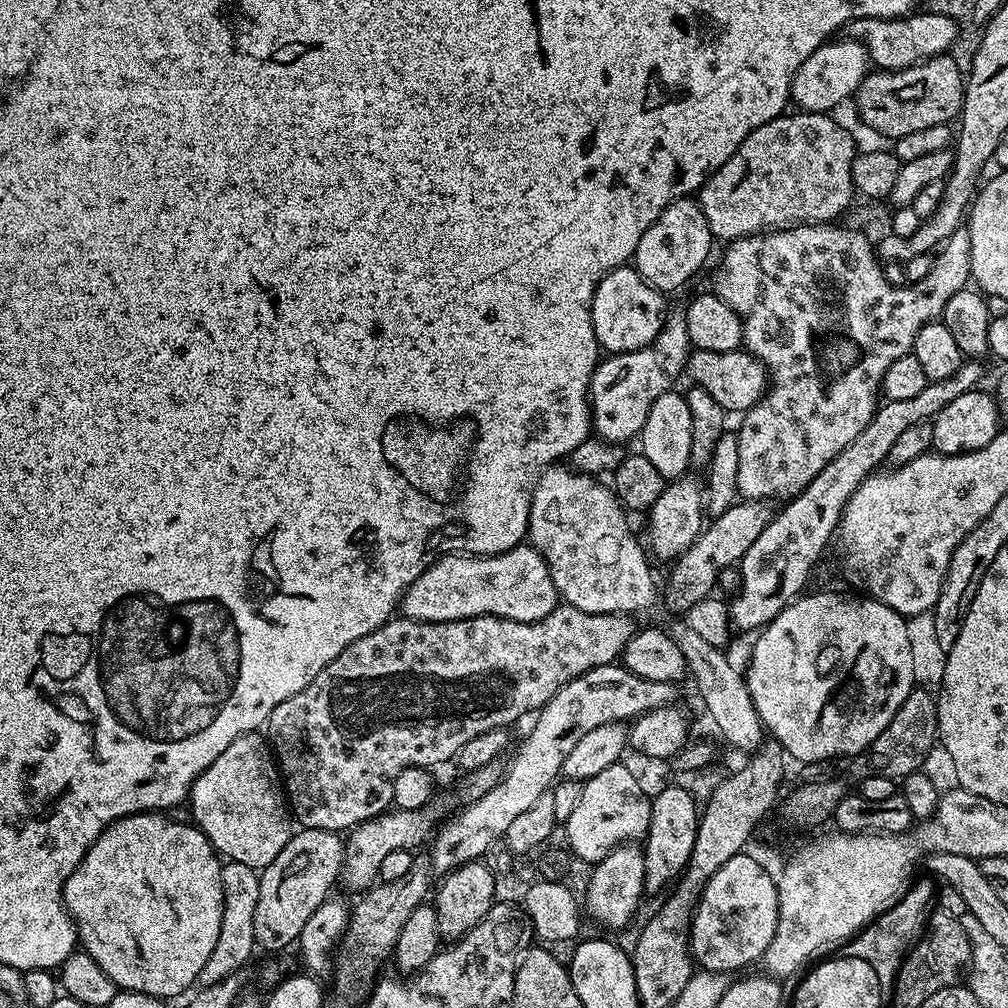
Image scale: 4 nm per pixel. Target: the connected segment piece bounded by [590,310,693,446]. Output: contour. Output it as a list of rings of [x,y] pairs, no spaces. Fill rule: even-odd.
[[[673,311],[667,317],[662,330],[645,348],[633,352],[608,354],[597,363],[592,375],[590,403],[592,406],[592,426],[601,441],[623,445],[623,440],[635,441],[642,426],[646,426],[646,414],[650,406],[662,398],[673,387],[681,375],[685,375],[690,353],[693,351],[690,334],[686,330],[684,312]]]

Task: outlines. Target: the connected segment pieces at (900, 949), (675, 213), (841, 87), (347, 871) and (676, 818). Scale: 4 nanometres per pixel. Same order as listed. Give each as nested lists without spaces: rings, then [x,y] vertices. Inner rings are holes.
[[[917,879],[909,887],[903,898],[893,908],[886,910],[871,924],[861,928],[842,948],[845,952],[851,953],[851,956],[861,957],[864,961],[875,965],[877,972],[880,972],[880,980],[883,980],[884,992],[889,997],[892,994],[892,986],[896,983],[896,975],[900,973],[900,967],[904,964],[908,953],[912,951],[912,947],[924,934],[924,925],[928,922],[930,909],[934,904],[934,888],[932,892],[931,884],[933,881],[931,879],[919,880]]]
[[[695,199],[676,200],[642,234],[642,242],[638,242],[634,267],[638,275],[650,286],[660,292],[671,294],[676,292],[704,263],[712,252],[714,237],[706,222],[706,214],[702,214],[699,203]]]
[[[851,38],[833,39],[825,42],[794,74],[791,103],[802,112],[831,113],[844,99],[855,97],[858,86],[870,71],[868,52],[861,44]]]
[[[430,802],[425,808],[418,810],[389,810],[380,813],[372,820],[364,820],[347,833],[344,840],[344,871],[342,873],[343,883],[348,883],[352,888],[367,890],[377,883],[382,858],[390,854],[390,850],[416,850],[424,838],[433,833],[441,819],[440,808],[436,802]]]
[[[675,786],[662,789],[657,796],[651,797],[651,801],[648,835],[642,841],[646,862],[644,891],[648,894],[660,892],[664,887],[667,889],[688,867],[690,854],[694,850],[694,842],[698,834],[701,813],[701,809],[696,808],[694,798],[690,793]]]

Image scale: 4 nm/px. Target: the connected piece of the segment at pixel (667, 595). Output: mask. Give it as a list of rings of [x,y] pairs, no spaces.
[[[767,499],[745,500],[732,504],[721,516],[715,517],[701,531],[698,539],[675,561],[672,574],[668,578],[668,585],[662,588],[662,604],[672,612],[687,614],[698,602],[709,599],[720,583],[722,570],[736,568],[740,559],[754,546],[754,538],[766,530],[772,520],[774,508]]]

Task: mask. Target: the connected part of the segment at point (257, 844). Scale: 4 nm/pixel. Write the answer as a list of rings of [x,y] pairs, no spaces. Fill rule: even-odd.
[[[259,731],[247,732],[234,738],[234,742],[230,742],[230,746],[226,746],[226,750],[222,750],[222,754],[218,754],[218,758],[214,758],[206,770],[202,770],[202,774],[192,784],[191,804],[191,819],[195,827],[204,833],[204,837],[225,861],[242,862],[242,866],[264,869],[270,862],[274,862],[274,858],[278,858],[278,854],[282,854],[282,846],[286,846],[294,834],[294,820],[290,815],[290,805],[276,757],[267,739]]]

